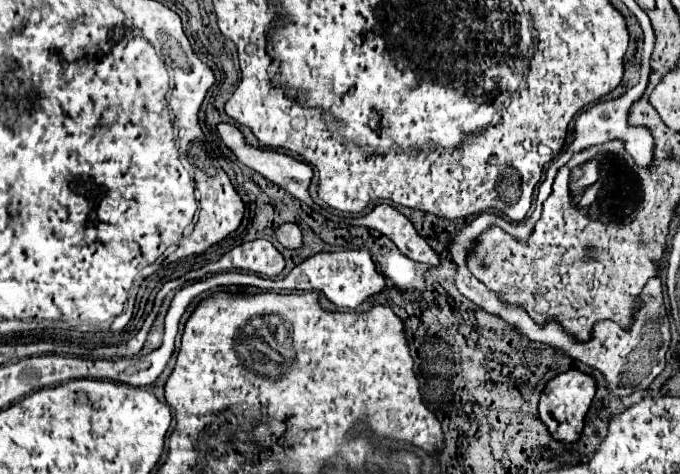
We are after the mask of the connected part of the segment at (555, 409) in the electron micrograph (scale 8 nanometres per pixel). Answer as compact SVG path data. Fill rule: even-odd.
M574 368L566 370L566 372L560 372L552 380L546 382L546 386L540 394L538 416L548 426L550 434L556 440L560 440L564 444L576 442L580 432L582 432L584 416L590 408L590 402L592 402L594 394L596 394L596 378L592 374L586 374L586 372L580 372L580 370L574 370Z

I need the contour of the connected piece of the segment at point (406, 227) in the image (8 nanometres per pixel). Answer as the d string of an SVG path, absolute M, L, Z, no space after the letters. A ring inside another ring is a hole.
M378 204L370 214L360 216L360 220L362 220L358 222L360 226L378 230L384 236L388 236L404 256L430 266L440 264L440 254L426 242L424 236L420 236L414 224L394 206Z

